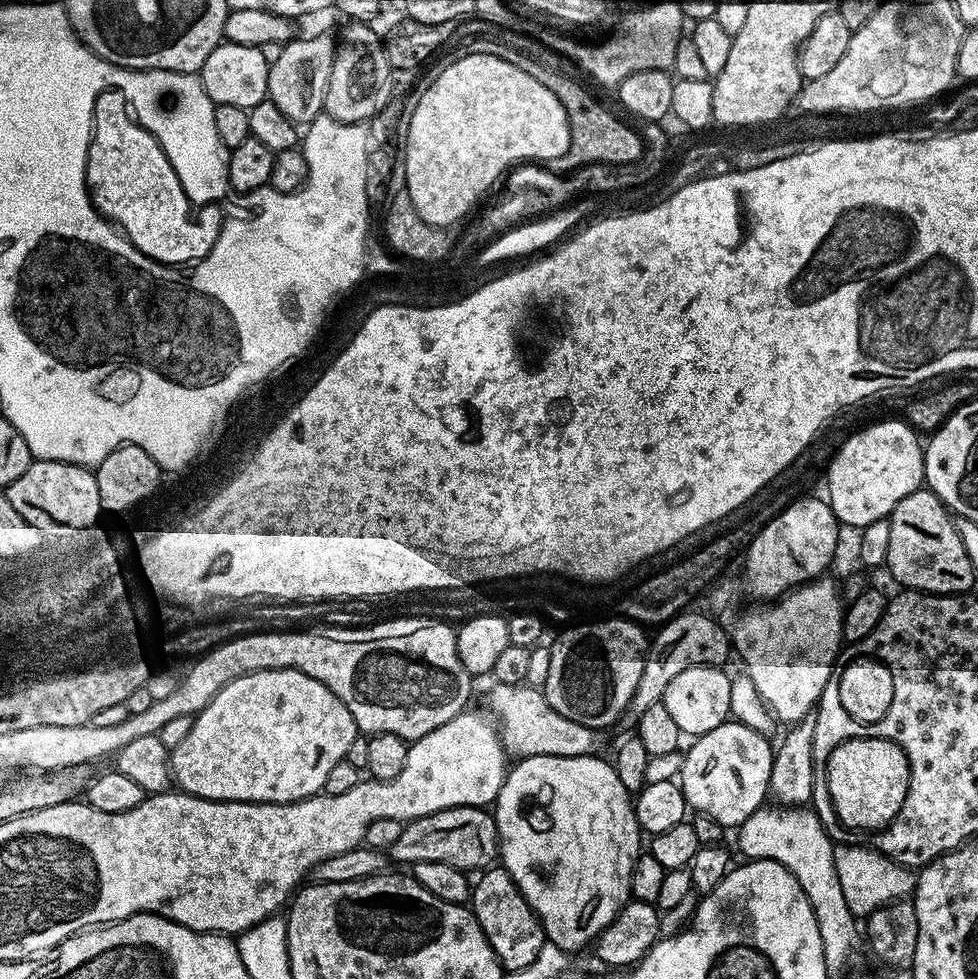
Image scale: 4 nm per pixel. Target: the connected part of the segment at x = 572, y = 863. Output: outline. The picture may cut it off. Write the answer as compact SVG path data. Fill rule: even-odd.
M599 755L594 756L575 756L566 758L565 756L526 756L515 761L516 764L507 769L504 777L504 784L500 788L494 801L494 815L498 834L500 835L500 854L499 859L502 866L512 875L518 890L526 898L526 902L536 912L536 917L540 920L540 925L544 927L544 935L547 943L556 944L562 951L575 954L579 948L584 948L593 943L597 936L614 922L616 915L622 911L625 904L630 899L632 887L630 878L634 870L634 862L642 855L640 848L640 836L642 829L640 823L636 820L636 810L634 807L633 797L630 795L622 781L618 778L613 765L608 760L600 760Z

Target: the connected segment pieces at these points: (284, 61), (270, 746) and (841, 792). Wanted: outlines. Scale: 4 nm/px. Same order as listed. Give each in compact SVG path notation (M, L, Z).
M326 32L306 38L296 36L284 45L281 57L269 65L268 97L293 124L311 125L313 120L323 113L337 43L337 39Z
M293 668L258 670L254 674L234 678L230 686L222 686L222 690L214 694L210 706L206 706L196 715L190 726L190 734L186 734L182 746L171 749L172 779L179 791L189 792L191 796L200 796L204 800L237 800L243 804L293 804L296 800L307 800L309 796L315 796L323 789L331 768L347 757L350 742L354 742L357 734L358 729L350 710L346 710L344 703L326 686L322 686L322 682L310 678L310 674L302 674Z
M863 736L840 743L827 762L827 785L836 817L845 829L880 831L897 816L909 789L909 760L890 739Z

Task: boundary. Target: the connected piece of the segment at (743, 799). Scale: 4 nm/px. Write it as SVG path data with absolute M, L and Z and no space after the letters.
M725 722L722 726L714 726L706 734L695 737L692 744L684 752L684 761L680 767L678 783L684 791L684 800L693 813L701 812L714 822L718 822L726 830L739 829L741 824L757 812L765 803L770 782L770 766L772 765L773 745L768 745L769 737L763 732L739 722Z

